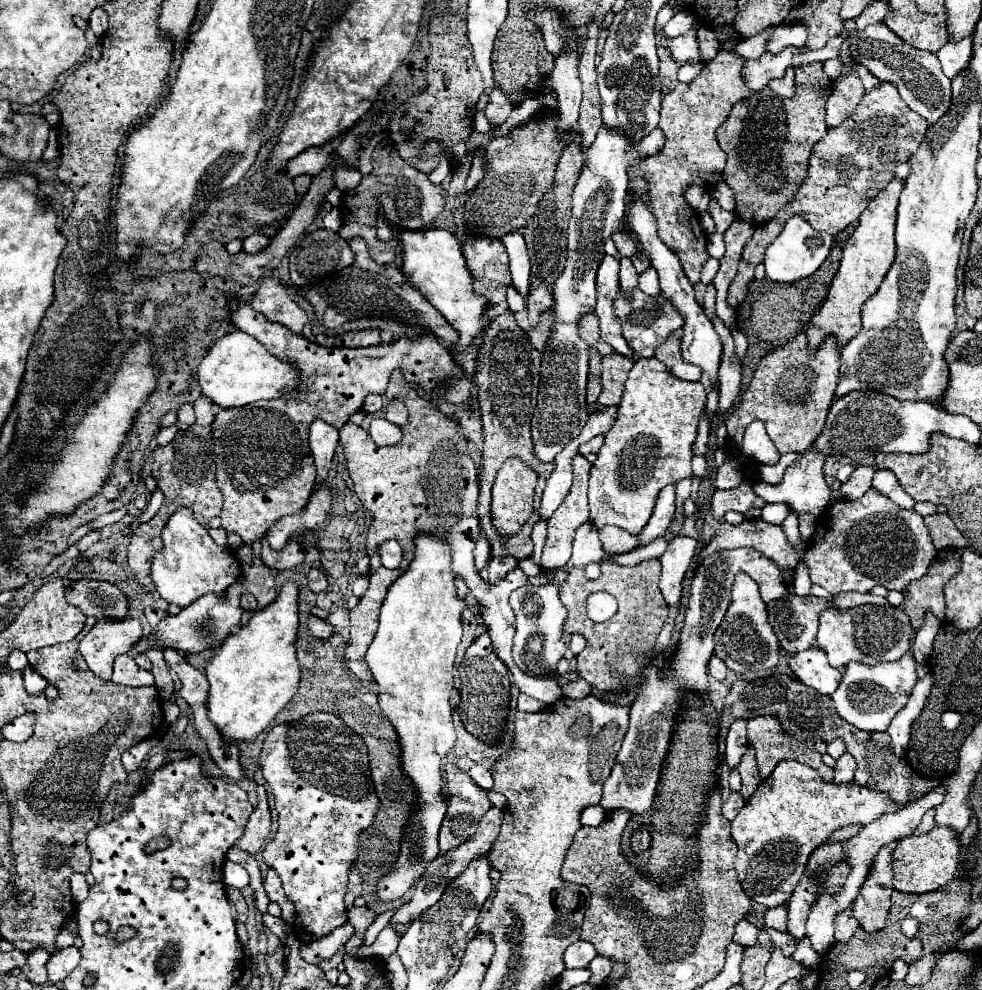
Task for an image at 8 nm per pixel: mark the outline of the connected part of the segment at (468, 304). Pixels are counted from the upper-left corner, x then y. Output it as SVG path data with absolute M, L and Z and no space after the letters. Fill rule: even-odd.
M381 213L377 217L377 237L383 243L389 243L393 239L399 239L401 247L401 273L409 285L419 289L423 297L437 307L443 317L459 331L459 343L453 345L455 351L463 351L471 345L473 337L479 335L483 323L481 317L485 313L487 299L479 297L471 289L471 273L465 265L465 257L461 251L459 241L451 231L445 229L421 229L421 231L409 231L409 229L397 229L391 225Z

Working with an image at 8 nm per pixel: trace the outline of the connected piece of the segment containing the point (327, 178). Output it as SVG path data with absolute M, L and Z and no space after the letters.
M327 167L323 173L317 175L317 179L313 179L311 183L311 189L307 191L307 195L301 199L299 207L295 209L295 213L287 219L287 223L279 229L279 233L271 239L271 243L261 251L261 253L253 253L253 255L247 255L245 251L241 253L227 253L225 245L219 243L219 241L209 241L203 245L203 251L199 253L197 261L195 261L195 269L203 275L203 277L213 277L213 275L221 275L221 277L229 277L233 281L237 281L239 285L255 285L259 281L259 277L267 275L271 269L275 269L281 259L285 257L287 249L299 239L299 235L313 223L313 219L317 217L317 207L325 201L325 195L329 193L329 189L333 187L333 171L331 167Z

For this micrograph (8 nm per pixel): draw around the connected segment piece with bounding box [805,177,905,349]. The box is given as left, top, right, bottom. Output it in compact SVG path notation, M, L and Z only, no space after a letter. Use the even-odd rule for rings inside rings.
M895 177L875 199L869 201L867 209L859 217L859 225L855 233L847 239L843 247L843 257L839 271L835 273L829 295L821 307L821 311L811 319L807 327L807 339L809 339L809 349L817 349L821 341L827 335L835 335L839 345L845 345L849 339L853 339L861 331L861 305L873 293L877 293L881 279L889 271L889 267L895 261L897 245L895 245L895 219L897 219L897 201L901 195L901 189L905 187L905 179Z

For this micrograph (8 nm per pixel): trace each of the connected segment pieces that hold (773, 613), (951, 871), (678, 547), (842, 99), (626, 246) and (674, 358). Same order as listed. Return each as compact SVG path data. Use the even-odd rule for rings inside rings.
M789 593L789 597L777 599L767 605L769 623L785 651L797 653L811 647L817 635L817 619L821 611L829 609L831 603L821 597L799 597Z
M935 827L931 833L925 833L925 835L919 835L919 837L905 837L897 845L897 849L893 853L893 871L895 871L893 887L897 891L903 891L903 893L927 893L927 891L935 891L941 885L949 883L955 877L957 869L959 869L959 841L957 841L955 833L951 829L945 829L945 827Z
M675 537L669 541L667 551L661 555L661 583L659 589L669 605L681 599L681 581L697 553L699 543L691 537Z
M855 71L833 83L833 91L827 101L827 127L841 125L859 105L865 95L865 87Z
M619 231L619 233L615 233L615 235L613 235L613 241L615 241L615 247L619 249L619 253L621 253L623 257L633 257L633 255L637 253L635 241L631 239L631 235L629 235L629 233Z
M671 335L665 343L661 343L657 349L655 349L655 357L665 363L669 367L669 371L673 375L677 375L679 379L685 379L685 381L699 381L701 379L701 369L695 367L695 365L689 365L683 361L681 357L681 345L679 345L679 337L677 335Z

